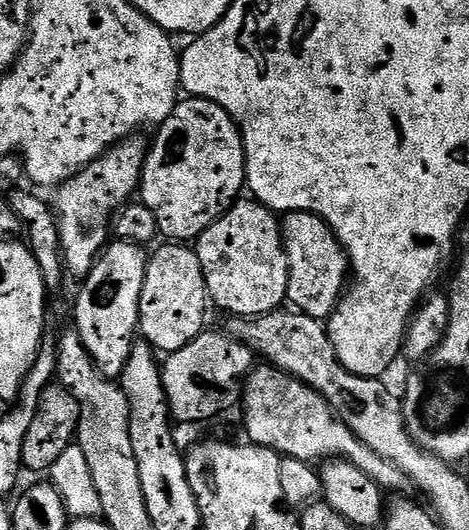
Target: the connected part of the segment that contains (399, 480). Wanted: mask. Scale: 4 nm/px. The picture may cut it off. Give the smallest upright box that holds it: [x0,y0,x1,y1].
[242,366,409,494]

